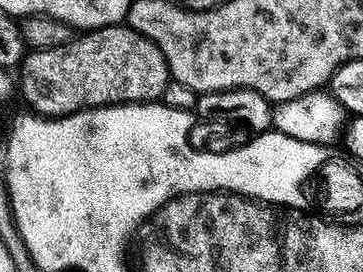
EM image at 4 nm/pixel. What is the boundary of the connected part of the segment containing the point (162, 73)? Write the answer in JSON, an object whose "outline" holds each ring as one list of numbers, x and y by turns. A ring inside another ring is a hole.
{"outline":[[129,24,105,25,103,29,75,36,67,45,52,45,31,54,21,68,22,93,36,113,44,117,69,117,83,109,101,109,103,105,154,103,165,94,172,78,170,68,156,43,140,35]]}

